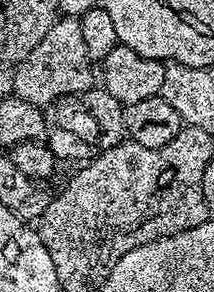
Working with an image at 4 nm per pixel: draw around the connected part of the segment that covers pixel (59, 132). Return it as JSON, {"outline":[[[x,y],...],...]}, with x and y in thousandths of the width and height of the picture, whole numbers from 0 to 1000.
{"outline":[[[425,298],[383,318],[299,325],[210,363],[206,384],[215,394],[206,483],[276,555],[416,555],[481,507],[486,490],[561,497],[593,466],[579,363],[491,298]]]}

